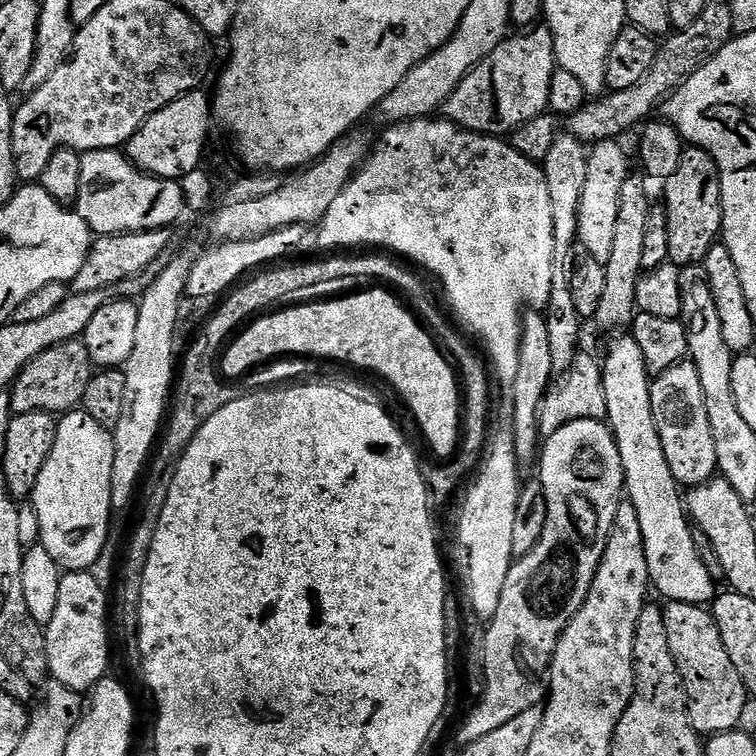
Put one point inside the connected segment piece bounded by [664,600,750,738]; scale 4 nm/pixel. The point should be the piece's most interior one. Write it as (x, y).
(717, 696)

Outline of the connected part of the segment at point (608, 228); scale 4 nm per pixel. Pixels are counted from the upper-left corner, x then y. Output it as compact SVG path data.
M602 138L591 149L588 157L586 184L579 204L579 234L577 239L583 251L591 254L600 264L609 260L614 238L614 221L617 218L617 200L622 182L628 179L628 158L614 138Z

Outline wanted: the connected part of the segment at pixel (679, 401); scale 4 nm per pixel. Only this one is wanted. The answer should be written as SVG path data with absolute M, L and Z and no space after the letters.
M685 358L670 366L651 381L650 402L654 410L654 422L658 426L658 438L662 438L662 451L674 474L676 483L691 490L718 472L718 450L714 450L714 430L710 430L710 414L706 414L706 394L702 394L702 378L698 378L698 366Z

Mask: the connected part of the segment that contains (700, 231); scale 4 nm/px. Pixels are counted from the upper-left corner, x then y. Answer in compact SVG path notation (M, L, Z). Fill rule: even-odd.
M703 146L685 147L678 162L678 170L674 170L674 174L668 177L663 188L662 207L668 214L670 230L668 259L677 266L699 264L706 258L713 244L717 243L722 232L720 167L716 164L716 157Z

